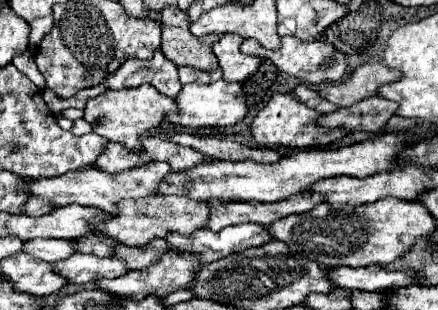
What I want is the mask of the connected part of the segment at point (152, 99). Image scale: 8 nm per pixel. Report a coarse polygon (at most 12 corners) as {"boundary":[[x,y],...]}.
{"boundary":[[154,86],[88,100],[94,132],[140,148],[140,134],[178,112]]}

